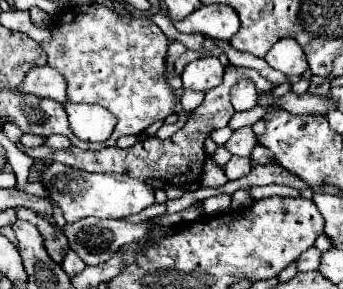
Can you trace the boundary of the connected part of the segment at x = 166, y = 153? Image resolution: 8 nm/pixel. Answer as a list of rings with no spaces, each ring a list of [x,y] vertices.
[[[228,67],[224,81],[220,87],[206,91],[204,101],[190,113],[190,119],[186,121],[186,125],[182,129],[178,129],[172,137],[168,139],[158,139],[158,137],[150,137],[146,141],[138,141],[136,145],[132,145],[130,149],[120,149],[120,147],[106,147],[100,151],[82,151],[78,147],[68,147],[68,149],[52,149],[52,147],[34,147],[28,149],[22,143],[16,143],[16,147],[26,153],[32,159],[38,161],[60,161],[68,167],[76,167],[76,169],[84,169],[84,171],[94,171],[94,173],[128,173],[130,177],[136,177],[140,181],[146,179],[160,179],[164,183],[174,183],[178,187],[188,187],[190,183],[196,183],[202,175],[202,167],[204,167],[204,139],[220,127],[226,127],[230,117],[232,117],[232,105],[228,99],[228,93],[232,89],[232,85],[240,79],[240,75],[246,75],[254,81],[254,85],[258,92],[268,92],[274,87],[272,81],[264,79],[258,71],[254,69],[240,69],[240,67]]]

